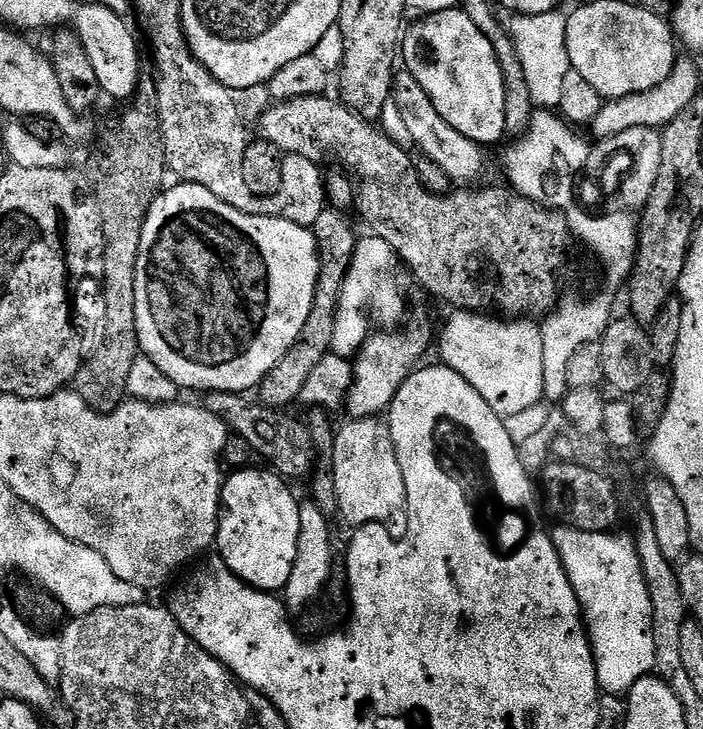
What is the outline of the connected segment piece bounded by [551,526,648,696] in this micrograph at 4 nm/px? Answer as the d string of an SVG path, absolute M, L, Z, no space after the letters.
M569 526L551 533L552 545L560 556L560 562L574 586L574 594L584 614L584 622L592 655L596 658L596 677L600 683L601 693L612 696L627 694L638 677L636 671L636 600L647 601L648 587L640 569L640 559L631 535L615 536L615 531L583 532L580 528Z

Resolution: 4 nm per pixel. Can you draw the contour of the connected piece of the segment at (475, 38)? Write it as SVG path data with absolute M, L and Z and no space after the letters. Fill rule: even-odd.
M451 6L432 12L402 36L402 60L430 98L434 110L481 146L496 144L506 136L506 94L498 58L491 42L460 8Z

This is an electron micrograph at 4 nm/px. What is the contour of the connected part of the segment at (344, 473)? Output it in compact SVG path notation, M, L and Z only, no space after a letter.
M352 418L339 425L334 442L334 490L336 507L351 526L376 526L388 522L410 500L410 484L398 462L392 435L380 418Z

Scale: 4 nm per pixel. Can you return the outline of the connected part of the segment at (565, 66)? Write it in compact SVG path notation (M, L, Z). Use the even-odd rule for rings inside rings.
M563 11L547 12L546 14L519 14L508 20L506 27L509 38L513 40L518 61L525 71L525 82L529 88L530 98L537 109L559 109L562 102L562 82L570 71L568 51L566 50L566 26L568 16Z

